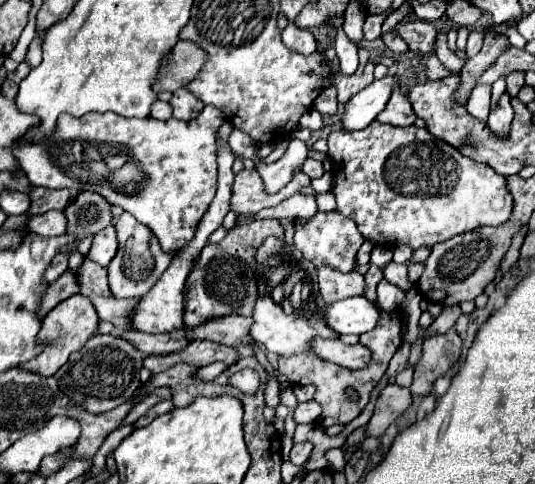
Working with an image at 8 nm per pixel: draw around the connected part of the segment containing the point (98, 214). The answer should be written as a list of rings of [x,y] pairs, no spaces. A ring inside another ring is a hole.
[[[81,191],[75,201],[63,209],[63,215],[67,219],[67,235],[75,237],[75,241],[69,243],[71,251],[77,251],[77,241],[93,237],[113,223],[111,203],[93,191]]]

